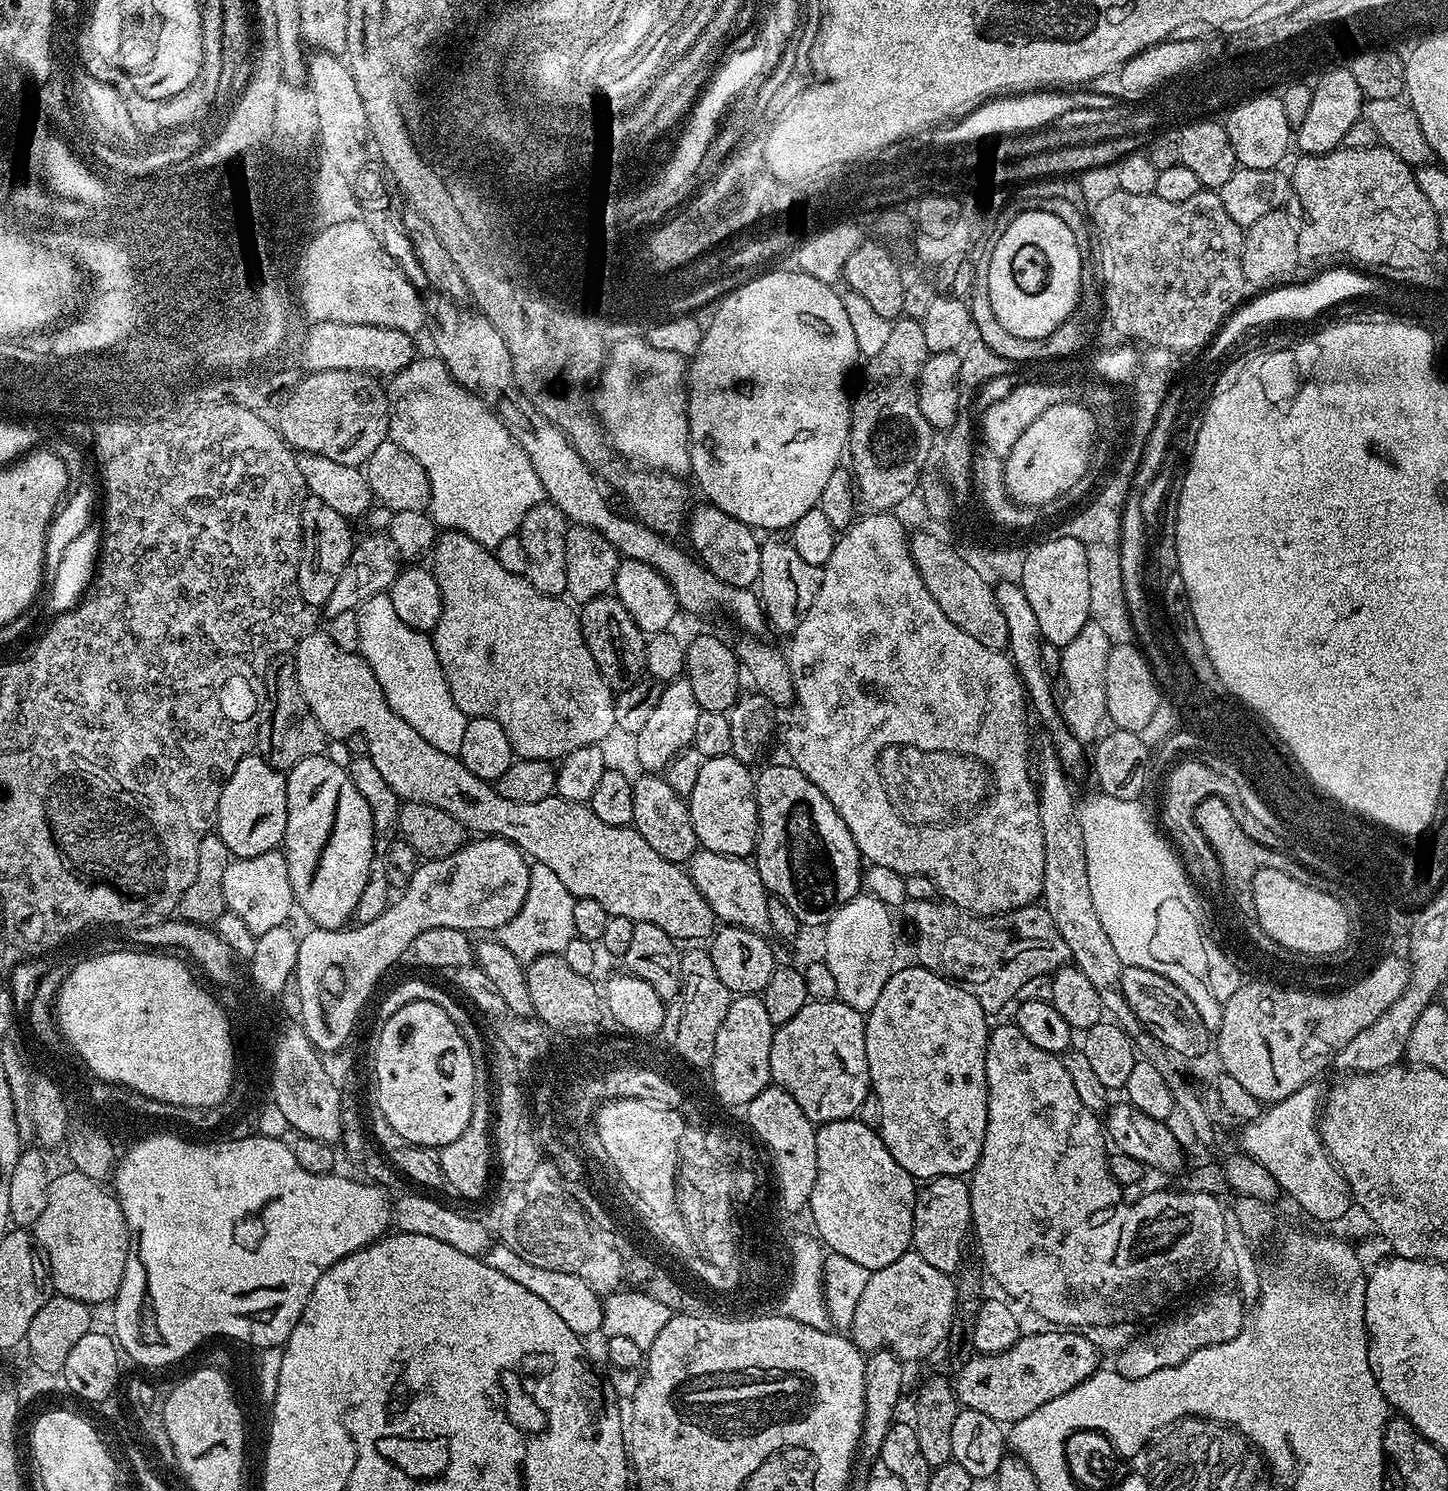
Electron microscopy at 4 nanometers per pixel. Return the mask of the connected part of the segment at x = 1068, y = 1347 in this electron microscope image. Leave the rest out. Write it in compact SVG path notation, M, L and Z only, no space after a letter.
M1048 1330L1052 1332L1036 1332L1033 1336L1021 1335L1020 1340L1005 1352L993 1356L979 1354L968 1358L963 1367L963 1375L955 1375L957 1386L954 1394L963 1407L979 1410L982 1414L990 1414L1002 1426L1011 1426L1016 1421L1026 1418L1026 1414L1034 1414L1038 1406L1046 1406L1058 1394L1066 1394L1066 1390L1074 1390L1087 1376L1093 1376L1101 1367L1100 1352L1087 1340L1087 1335L1076 1330Z

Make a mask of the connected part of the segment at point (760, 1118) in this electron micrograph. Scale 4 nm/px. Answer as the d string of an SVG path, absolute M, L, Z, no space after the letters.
M769 1086L746 1105L748 1112L747 1127L751 1135L756 1136L768 1147L770 1161L780 1171L781 1187L784 1187L785 1204L789 1208L800 1207L808 1195L808 1189L814 1188L814 1178L818 1178L818 1146L816 1145L817 1125L802 1114L802 1106L786 1094L786 1090Z

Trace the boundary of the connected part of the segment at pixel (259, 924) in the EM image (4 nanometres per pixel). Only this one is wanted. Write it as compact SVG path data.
M283 851L258 854L254 858L232 858L222 874L222 894L227 911L238 914L242 922L255 936L266 934L266 930L283 928L289 923L288 915L294 912L290 870L286 866Z

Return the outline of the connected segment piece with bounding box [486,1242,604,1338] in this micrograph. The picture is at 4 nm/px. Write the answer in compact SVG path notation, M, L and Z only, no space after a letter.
M499 1242L493 1243L486 1253L486 1259L494 1270L506 1274L506 1278L511 1278L513 1282L518 1282L518 1286L526 1286L530 1294L538 1294L570 1330L574 1330L577 1336L588 1338L591 1332L599 1333L603 1322L604 1301L601 1293L594 1291L582 1278L574 1278L574 1274L566 1274L562 1270L545 1270L543 1266L534 1266L531 1262L526 1262L510 1246Z

